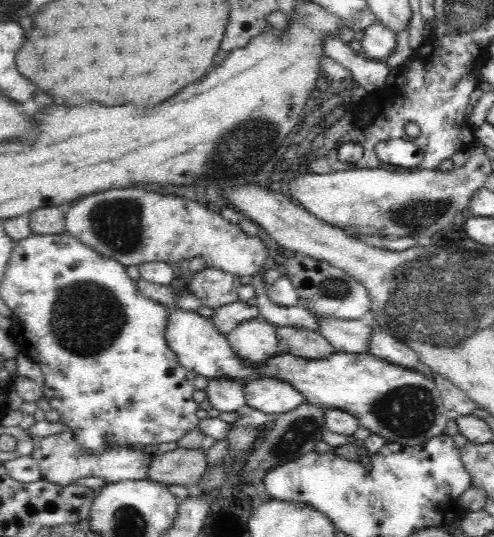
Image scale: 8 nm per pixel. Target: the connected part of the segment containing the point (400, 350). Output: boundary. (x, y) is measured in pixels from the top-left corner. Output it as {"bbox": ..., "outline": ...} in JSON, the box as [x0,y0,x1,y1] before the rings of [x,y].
{"bbox":[369,326,421,372],"outline":[[[374,326],[369,349],[371,354],[390,364],[418,372],[417,366],[421,362],[418,353],[379,327]]]}

